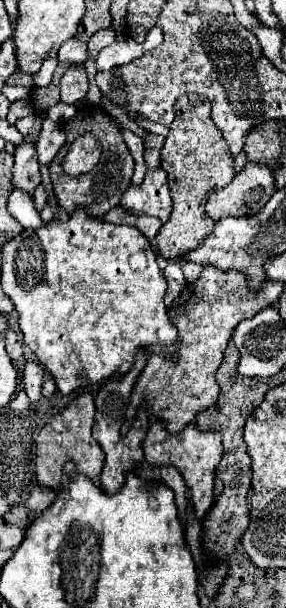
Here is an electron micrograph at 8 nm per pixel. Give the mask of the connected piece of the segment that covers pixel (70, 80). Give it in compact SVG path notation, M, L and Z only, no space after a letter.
M79 65L67 70L61 79L61 101L75 105L77 101L85 99L87 95L87 73L84 65Z

